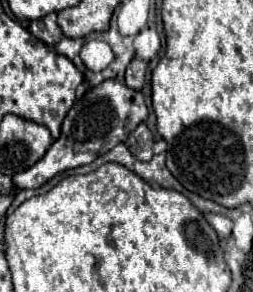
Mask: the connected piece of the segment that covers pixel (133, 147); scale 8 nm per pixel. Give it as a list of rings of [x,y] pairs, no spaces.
[[[140,123],[128,137],[126,141],[130,153],[138,159],[138,161],[150,161],[152,159],[152,145],[154,145],[154,139],[152,139],[152,133],[150,129],[146,127],[146,123]]]

